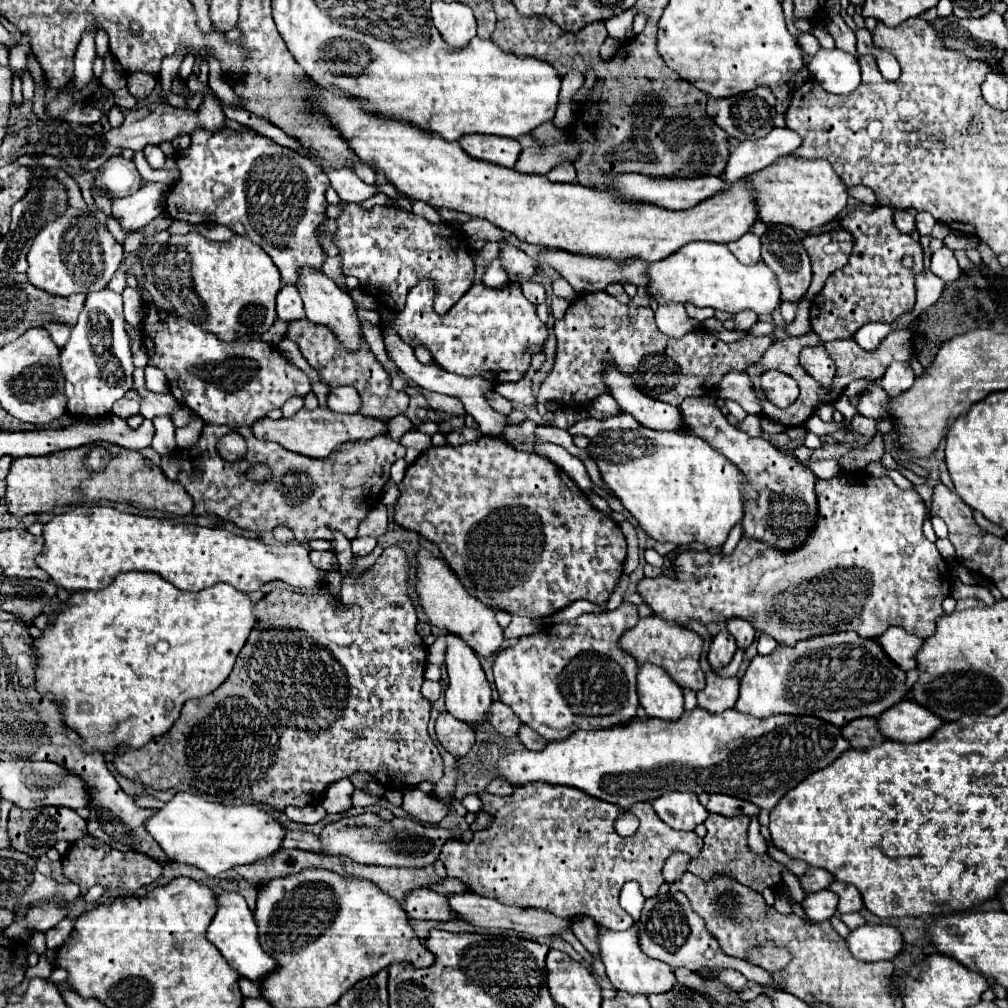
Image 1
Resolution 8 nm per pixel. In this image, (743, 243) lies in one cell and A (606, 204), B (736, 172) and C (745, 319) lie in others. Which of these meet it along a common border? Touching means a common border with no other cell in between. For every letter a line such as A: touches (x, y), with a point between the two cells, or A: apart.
A: touches (738, 238)
B: apart
C: apart

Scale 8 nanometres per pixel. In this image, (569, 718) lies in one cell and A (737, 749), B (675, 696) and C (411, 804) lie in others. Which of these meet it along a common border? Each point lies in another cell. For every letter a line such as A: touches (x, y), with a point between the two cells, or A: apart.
A: touches (592, 730)
B: touches (636, 686)
C: apart

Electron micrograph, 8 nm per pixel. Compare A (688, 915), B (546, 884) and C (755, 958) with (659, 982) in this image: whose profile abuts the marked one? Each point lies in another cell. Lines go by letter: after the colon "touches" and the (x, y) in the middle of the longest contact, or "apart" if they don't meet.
A: touches (646, 953)
B: touches (615, 929)
C: apart

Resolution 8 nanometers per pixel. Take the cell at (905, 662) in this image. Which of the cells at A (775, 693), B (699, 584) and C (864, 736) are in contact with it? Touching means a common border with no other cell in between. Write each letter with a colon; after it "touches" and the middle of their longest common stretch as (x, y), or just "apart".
A: touches (889, 657)
B: touches (902, 629)
C: apart

